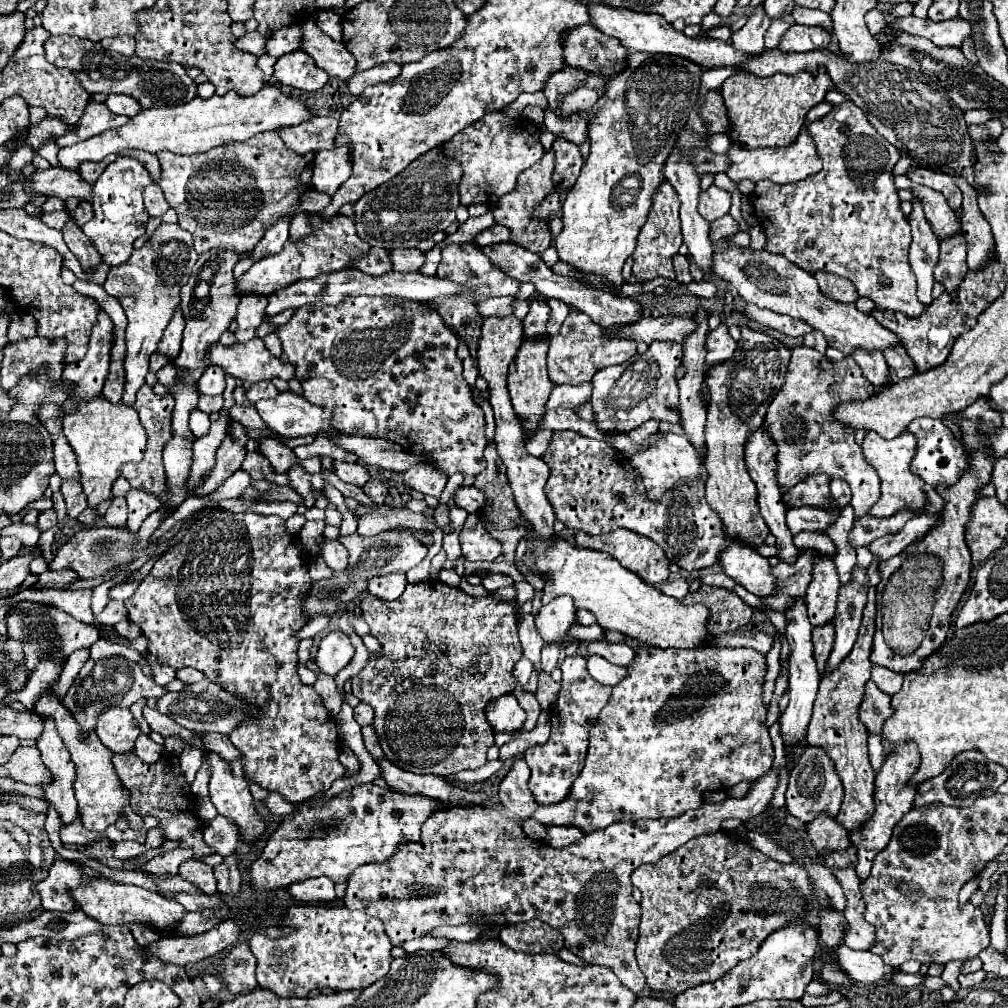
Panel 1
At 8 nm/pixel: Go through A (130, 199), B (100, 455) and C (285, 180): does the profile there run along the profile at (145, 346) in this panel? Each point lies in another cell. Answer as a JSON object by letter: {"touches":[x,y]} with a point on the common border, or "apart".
{"A":{"touches":[124,262]},"B":{"touches":[126,403]},"C":{"touches":[191,238]}}

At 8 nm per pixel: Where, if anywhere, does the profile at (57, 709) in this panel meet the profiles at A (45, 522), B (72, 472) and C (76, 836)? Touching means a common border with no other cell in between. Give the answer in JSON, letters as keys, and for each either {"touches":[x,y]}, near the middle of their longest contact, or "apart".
{"A":"apart","B":"apart","C":{"touches":[89,831]}}

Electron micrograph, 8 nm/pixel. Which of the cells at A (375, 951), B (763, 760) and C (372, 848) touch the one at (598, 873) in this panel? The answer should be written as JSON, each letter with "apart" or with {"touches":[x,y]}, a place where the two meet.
{"A":{"touches":[372,916]},"B":{"touches":[645,818]},"C":{"touches":[396,847]}}

